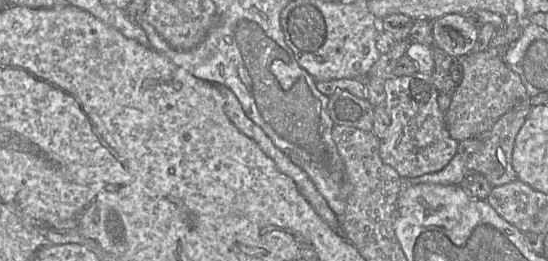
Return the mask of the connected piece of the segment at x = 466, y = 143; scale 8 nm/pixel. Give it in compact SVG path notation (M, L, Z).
M528 97L528 99L522 100L499 118L487 132L460 141L457 151L463 157L466 168L484 175L492 187L501 186L517 180L517 174L512 166L513 147L515 138L531 109L532 105Z

